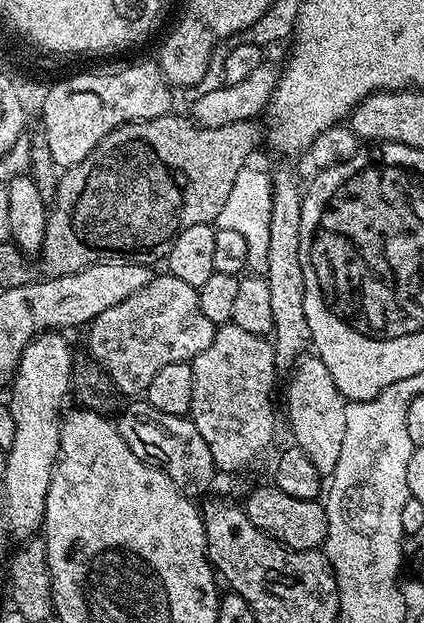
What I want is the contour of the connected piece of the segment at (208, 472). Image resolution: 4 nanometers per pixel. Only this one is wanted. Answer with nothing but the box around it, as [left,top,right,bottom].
[117,398,216,498]

